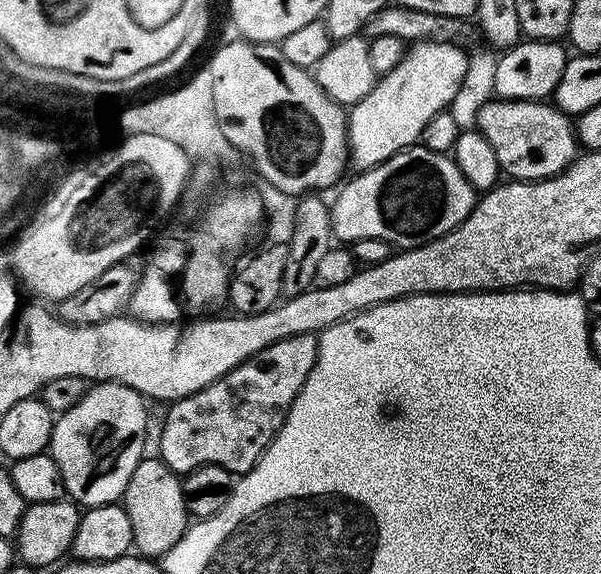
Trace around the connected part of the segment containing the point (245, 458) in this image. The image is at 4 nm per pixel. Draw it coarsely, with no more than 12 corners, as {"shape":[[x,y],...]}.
{"shape":[[279,340],[166,409],[179,476],[255,464],[317,359]]}

